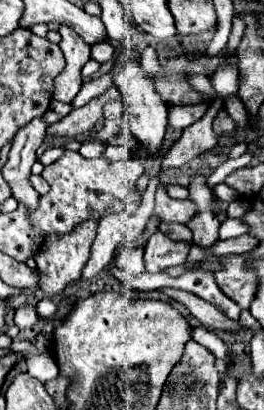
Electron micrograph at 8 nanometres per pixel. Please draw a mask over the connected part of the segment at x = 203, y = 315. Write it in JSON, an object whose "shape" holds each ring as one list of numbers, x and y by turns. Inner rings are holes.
{"shape":[[161,288,159,292,167,294,169,298,173,298,179,304,183,304,191,312,191,316,195,316,203,326,207,326,211,330,225,330,225,332,241,330,239,322,229,320,227,316,223,316,223,312,219,308,215,308,213,304,207,304,205,300,201,300,199,296,195,296,191,292,173,290,173,288]]}

